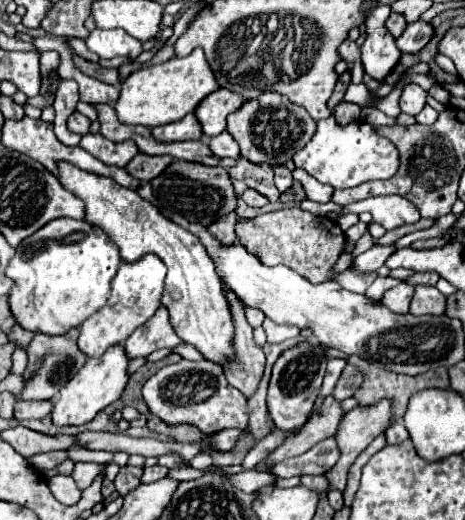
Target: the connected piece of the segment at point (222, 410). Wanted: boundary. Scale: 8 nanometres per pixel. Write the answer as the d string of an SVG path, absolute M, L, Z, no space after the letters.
M182 361L166 365L146 381L142 393L150 411L172 425L192 423L204 433L216 433L228 427L246 429L248 423L246 397L236 387L228 385L222 367L218 367L218 363Z

